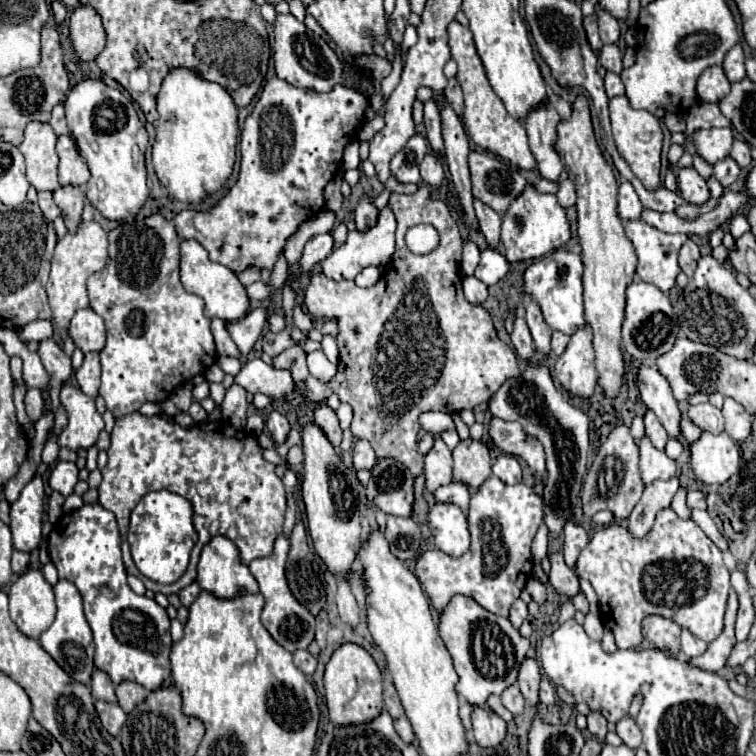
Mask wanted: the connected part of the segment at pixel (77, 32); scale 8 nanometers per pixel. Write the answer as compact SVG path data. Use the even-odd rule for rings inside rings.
M80 6L70 16L70 40L82 62L92 62L106 46L106 32L94 8Z

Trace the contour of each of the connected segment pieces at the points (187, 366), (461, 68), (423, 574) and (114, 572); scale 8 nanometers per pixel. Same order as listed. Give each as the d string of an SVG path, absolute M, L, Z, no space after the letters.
M154 214L154 216L148 216L144 220L138 220L136 224L124 224L124 226L118 226L114 228L110 234L108 234L108 240L110 240L110 246L108 246L108 256L110 256L110 262L108 266L104 266L104 270L100 270L95 273L94 276L88 278L88 298L90 298L90 308L100 314L106 322L106 346L104 350L100 352L100 360L102 360L102 386L100 386L100 396L106 400L106 406L108 410L118 418L126 416L126 414L132 414L136 410L140 410L140 406L144 402L164 402L172 390L176 386L180 386L182 382L188 382L192 380L194 376L202 374L206 368L210 368L214 362L216 362L216 346L214 346L214 338L212 338L212 332L210 332L210 318L206 318L204 314L204 302L202 298L194 296L194 294L188 294L184 290L184 286L180 284L180 276L178 276L178 266L180 266L180 238L176 234L176 228L172 222L168 222L166 218L162 218L160 214Z
M452 22L448 26L448 34L450 34L450 50L452 50L452 58L456 60L458 64L458 82L462 86L462 92L464 92L464 114L462 114L462 122L464 122L464 128L468 132L468 136L484 150L492 152L492 154L498 154L500 158L516 164L518 168L522 170L534 170L536 168L536 160L530 152L530 146L528 146L528 136L526 136L526 130L524 126L514 120L512 116L508 116L502 100L494 94L488 78L486 78L486 72L484 72L484 66L482 66L482 60L480 56L476 54L476 46L474 46L474 40L472 40L472 32L462 26L460 22Z
M490 476L470 498L468 522L472 532L470 550L460 558L424 552L416 562L416 576L438 614L454 594L476 600L484 610L506 616L532 574L530 544L542 522L542 500L526 484L508 486Z
M98 502L64 514L48 536L50 560L58 576L72 582L82 594L85 616L94 632L96 668L106 672L114 686L138 682L146 690L158 690L170 676L170 618L152 598L132 592L120 544L122 538L114 514L98 506Z

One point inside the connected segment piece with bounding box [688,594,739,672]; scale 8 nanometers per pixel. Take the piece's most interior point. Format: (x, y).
(713, 660)

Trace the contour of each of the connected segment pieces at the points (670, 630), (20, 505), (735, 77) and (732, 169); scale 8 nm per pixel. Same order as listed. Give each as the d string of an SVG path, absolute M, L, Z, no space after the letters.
M648 616L642 622L642 632L644 638L660 650L668 650L670 654L674 654L674 658L682 658L680 654L680 626L676 622L672 622L670 618L662 618L662 616Z
M36 476L28 482L20 498L10 504L10 530L14 550L32 552L42 542L42 512L44 512L44 486Z
M740 44L734 46L726 54L722 68L724 68L724 74L726 74L726 78L730 82L738 82L738 80L742 80L746 76L746 70L744 70L744 52L742 52L742 46Z
M730 156L724 158L724 160L720 160L718 164L714 164L714 176L718 178L718 182L720 182L724 188L732 186L732 184L736 182L738 174L740 174L740 168L738 168L738 164L736 164Z

